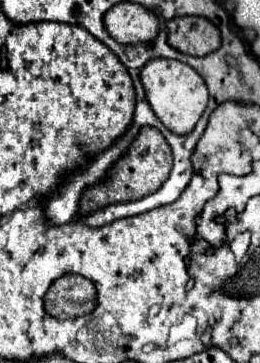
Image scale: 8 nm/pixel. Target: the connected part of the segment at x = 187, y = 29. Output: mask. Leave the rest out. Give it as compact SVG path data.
M175 17L165 27L167 43L187 55L203 57L221 45L219 29L205 17Z

